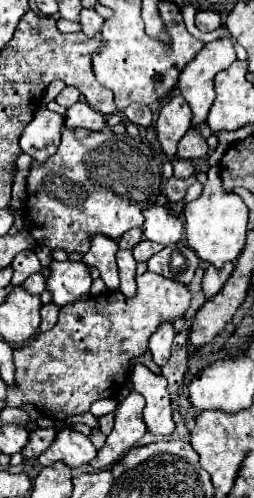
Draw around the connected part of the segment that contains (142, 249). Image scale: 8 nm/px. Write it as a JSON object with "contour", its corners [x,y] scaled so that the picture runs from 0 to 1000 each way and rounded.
{"contour":[[[559,482],[520,506],[528,506],[528,518],[535,518],[543,526],[575,526],[598,510],[614,510],[614,506],[630,506],[630,502],[638,502],[630,490],[598,490],[591,482]]]}

